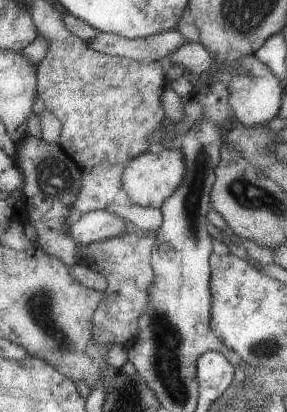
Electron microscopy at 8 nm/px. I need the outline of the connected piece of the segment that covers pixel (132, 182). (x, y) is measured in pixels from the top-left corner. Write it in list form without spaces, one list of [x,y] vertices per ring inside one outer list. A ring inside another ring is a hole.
[[[181,147],[163,150],[158,148],[150,152],[144,152],[126,165],[126,171],[122,175],[124,185],[122,185],[121,199],[142,207],[162,208],[165,202],[181,187],[186,171],[188,171],[188,165],[186,165],[186,156]]]

